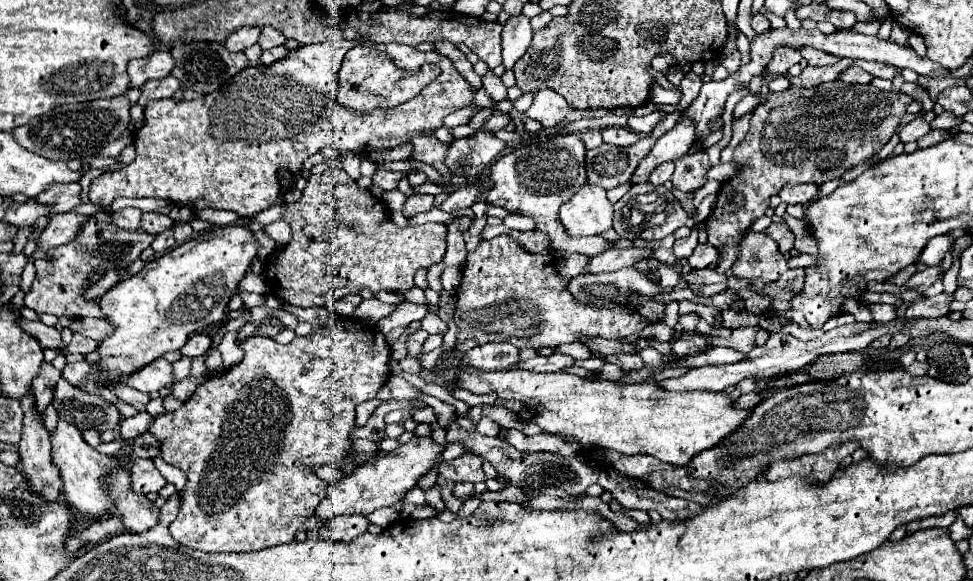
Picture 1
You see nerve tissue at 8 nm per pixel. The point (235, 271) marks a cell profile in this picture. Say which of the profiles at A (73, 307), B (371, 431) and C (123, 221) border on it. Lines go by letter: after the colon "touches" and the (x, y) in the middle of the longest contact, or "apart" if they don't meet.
A: touches (100, 308)
B: apart
C: apart

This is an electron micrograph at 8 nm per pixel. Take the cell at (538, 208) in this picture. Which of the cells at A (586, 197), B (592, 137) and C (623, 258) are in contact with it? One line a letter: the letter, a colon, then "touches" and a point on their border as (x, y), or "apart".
A: touches (563, 224)
B: touches (582, 141)
C: touches (600, 252)

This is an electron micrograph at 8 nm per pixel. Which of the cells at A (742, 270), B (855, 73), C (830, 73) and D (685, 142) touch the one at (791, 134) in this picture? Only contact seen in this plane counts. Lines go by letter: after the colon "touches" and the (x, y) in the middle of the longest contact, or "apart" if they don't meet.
A: touches (739, 250)
B: touches (853, 83)
C: touches (815, 86)
D: apart

